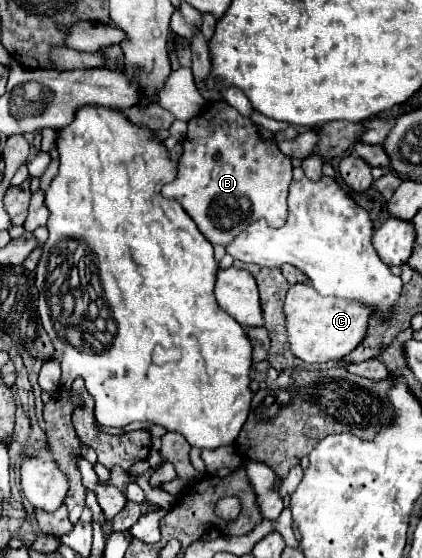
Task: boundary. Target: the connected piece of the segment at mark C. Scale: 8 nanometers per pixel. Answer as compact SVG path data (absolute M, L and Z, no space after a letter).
M294 284L284 302L286 312L286 328L288 328L288 340L290 350L294 356L316 364L316 362L328 362L348 356L356 346L366 338L368 320L372 316L372 308L364 306L360 302L352 300L340 300L340 298L328 298L316 294L310 284Z

